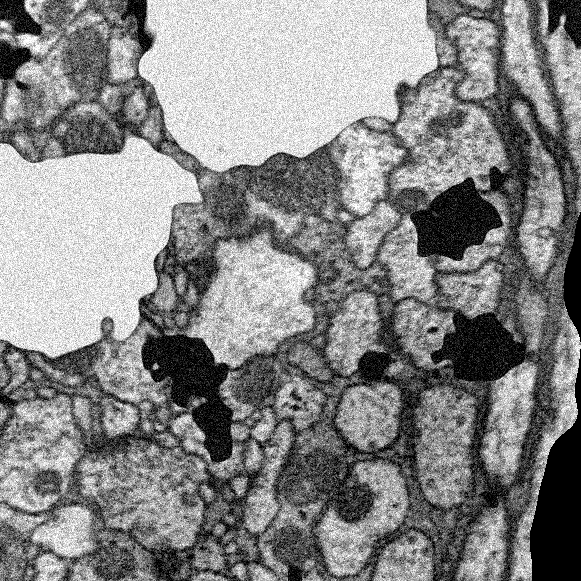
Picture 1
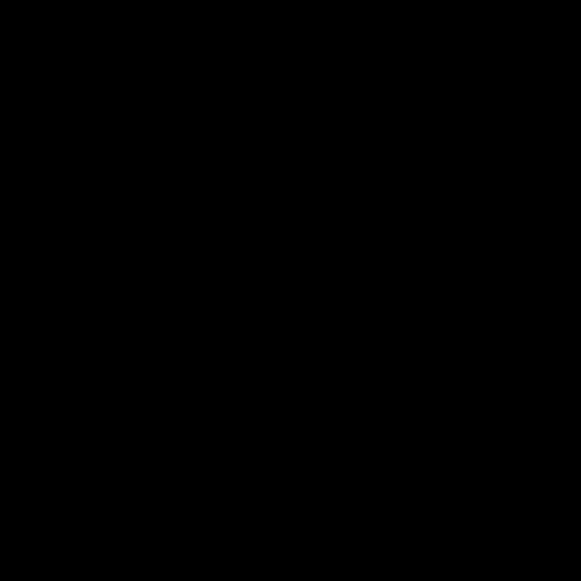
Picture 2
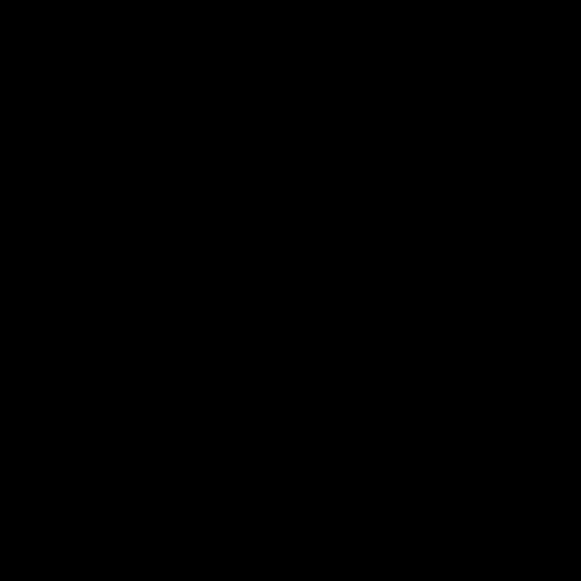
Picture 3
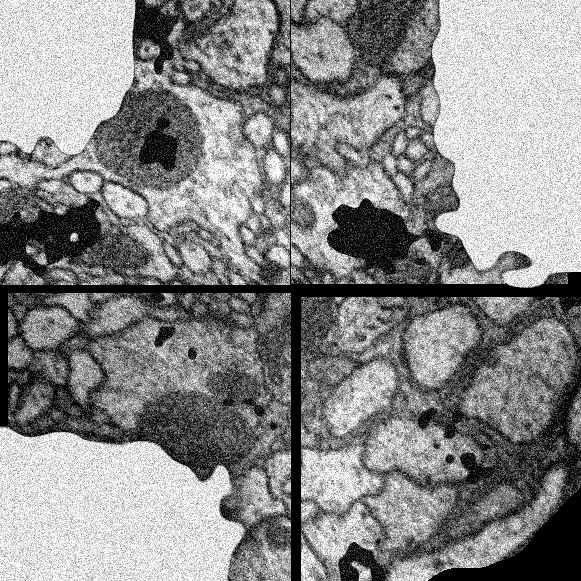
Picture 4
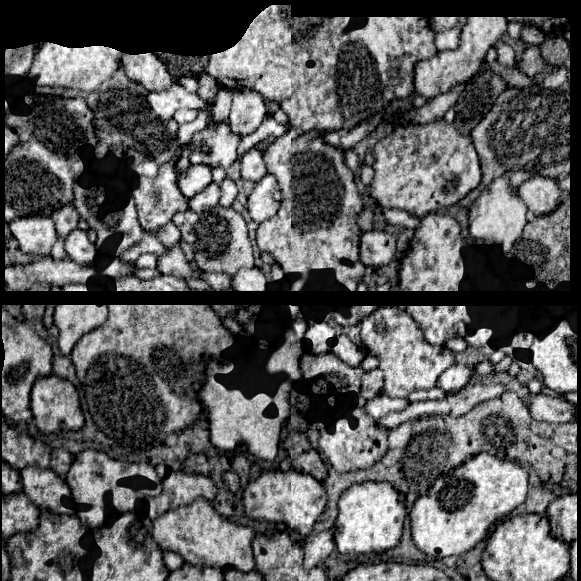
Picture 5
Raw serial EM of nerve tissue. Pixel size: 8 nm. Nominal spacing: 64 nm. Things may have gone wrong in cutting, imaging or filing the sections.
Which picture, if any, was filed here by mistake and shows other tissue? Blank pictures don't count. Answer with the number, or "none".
none

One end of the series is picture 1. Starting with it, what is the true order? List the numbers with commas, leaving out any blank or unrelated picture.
1, 5, 4

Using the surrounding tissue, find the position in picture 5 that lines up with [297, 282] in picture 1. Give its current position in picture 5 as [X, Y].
[229, 430]

